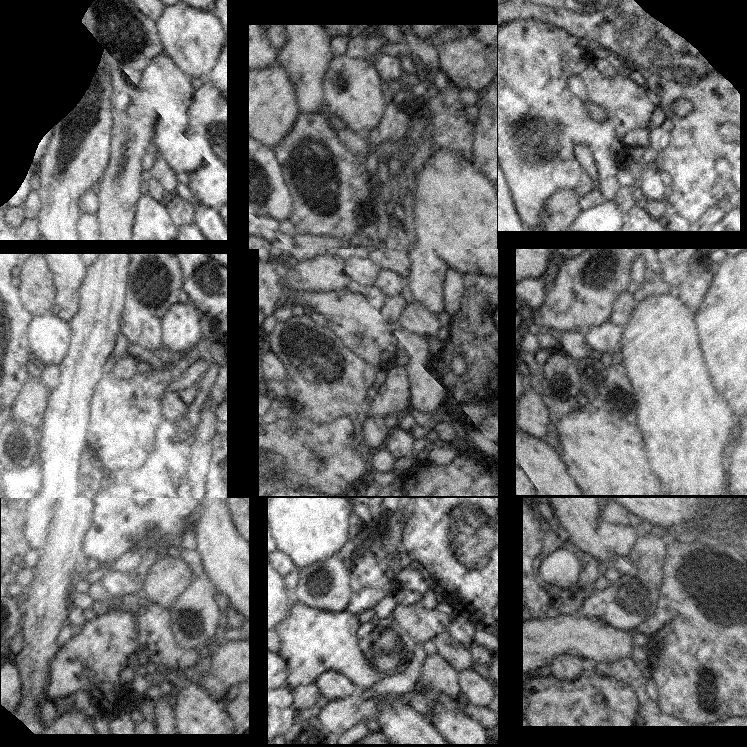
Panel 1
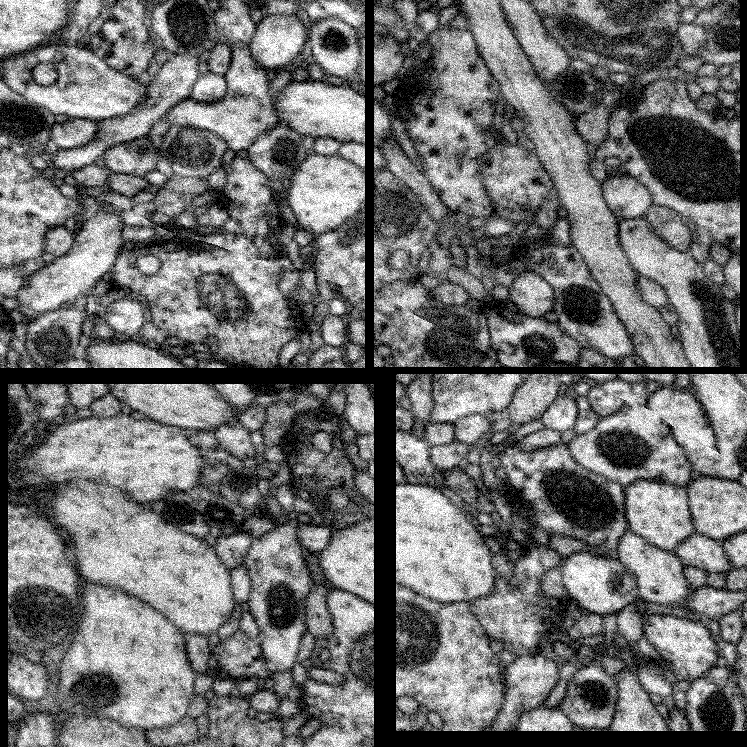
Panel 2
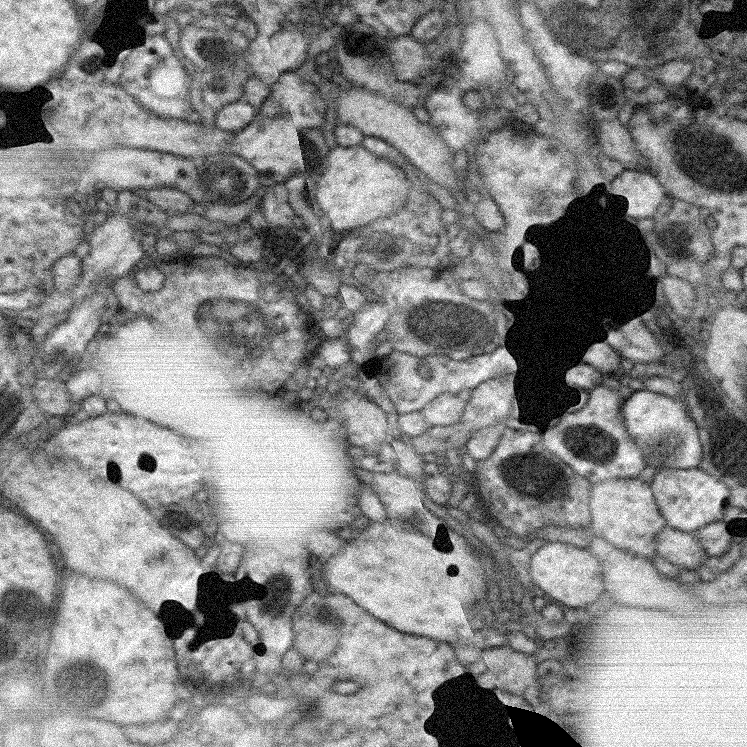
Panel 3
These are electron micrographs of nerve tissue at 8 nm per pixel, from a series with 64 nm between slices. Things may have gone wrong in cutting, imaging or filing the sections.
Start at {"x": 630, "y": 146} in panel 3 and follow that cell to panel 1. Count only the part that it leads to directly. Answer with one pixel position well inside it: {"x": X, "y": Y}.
{"x": 31, "y": 403}

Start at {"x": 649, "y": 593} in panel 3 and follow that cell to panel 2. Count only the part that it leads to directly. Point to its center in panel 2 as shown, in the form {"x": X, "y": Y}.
{"x": 660, "y": 575}

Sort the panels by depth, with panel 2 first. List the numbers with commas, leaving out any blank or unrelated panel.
2, 1, 3

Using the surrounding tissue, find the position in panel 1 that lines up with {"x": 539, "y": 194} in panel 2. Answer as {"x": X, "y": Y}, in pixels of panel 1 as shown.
{"x": 112, "y": 397}

